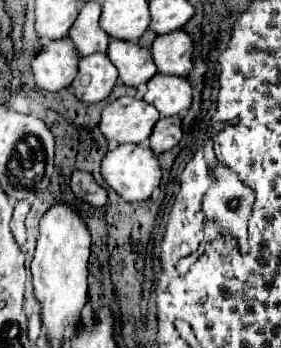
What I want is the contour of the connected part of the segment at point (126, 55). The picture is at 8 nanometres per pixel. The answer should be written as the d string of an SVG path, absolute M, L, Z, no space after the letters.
M111 40L107 56L117 66L119 80L125 86L137 88L137 98L142 99L147 92L147 86L139 84L147 84L151 80L151 76L157 74L157 66L153 62L151 50L141 48L135 42Z

